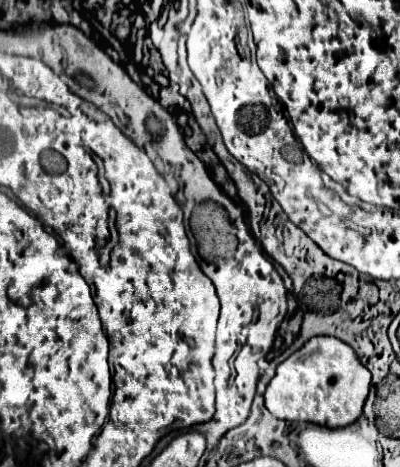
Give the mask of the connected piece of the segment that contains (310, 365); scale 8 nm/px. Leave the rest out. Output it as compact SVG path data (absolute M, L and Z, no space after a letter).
M315 336L277 366L277 374L265 392L265 406L279 420L343 428L361 416L369 382L371 374L359 362L351 346L333 336Z

